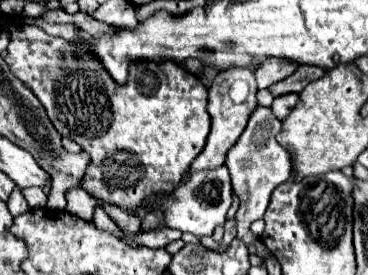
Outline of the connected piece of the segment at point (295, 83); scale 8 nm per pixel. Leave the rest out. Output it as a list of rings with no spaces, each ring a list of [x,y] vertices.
[[[297,68],[289,78],[273,84],[269,90],[273,96],[283,96],[283,94],[299,94],[307,86],[307,74],[309,76],[323,76],[323,68]]]

